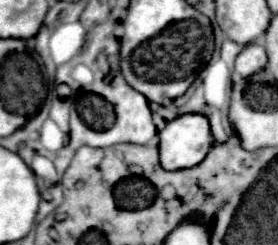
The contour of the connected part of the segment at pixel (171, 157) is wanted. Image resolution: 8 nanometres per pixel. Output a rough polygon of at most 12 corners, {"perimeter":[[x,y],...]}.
{"perimeter":[[178,116],[160,132],[164,170],[198,166],[214,138],[204,116]]}

